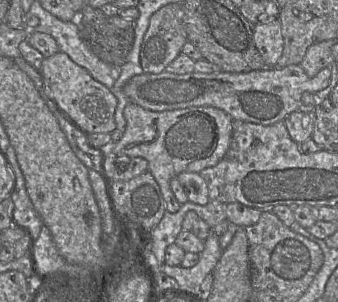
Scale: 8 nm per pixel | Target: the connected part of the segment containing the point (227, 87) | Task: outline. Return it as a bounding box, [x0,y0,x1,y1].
[123,64,311,125]

